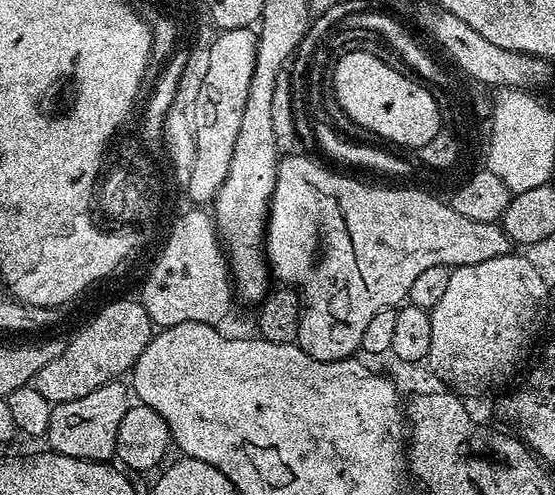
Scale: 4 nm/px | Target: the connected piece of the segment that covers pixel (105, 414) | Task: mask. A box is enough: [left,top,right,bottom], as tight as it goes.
[46,380,129,462]

